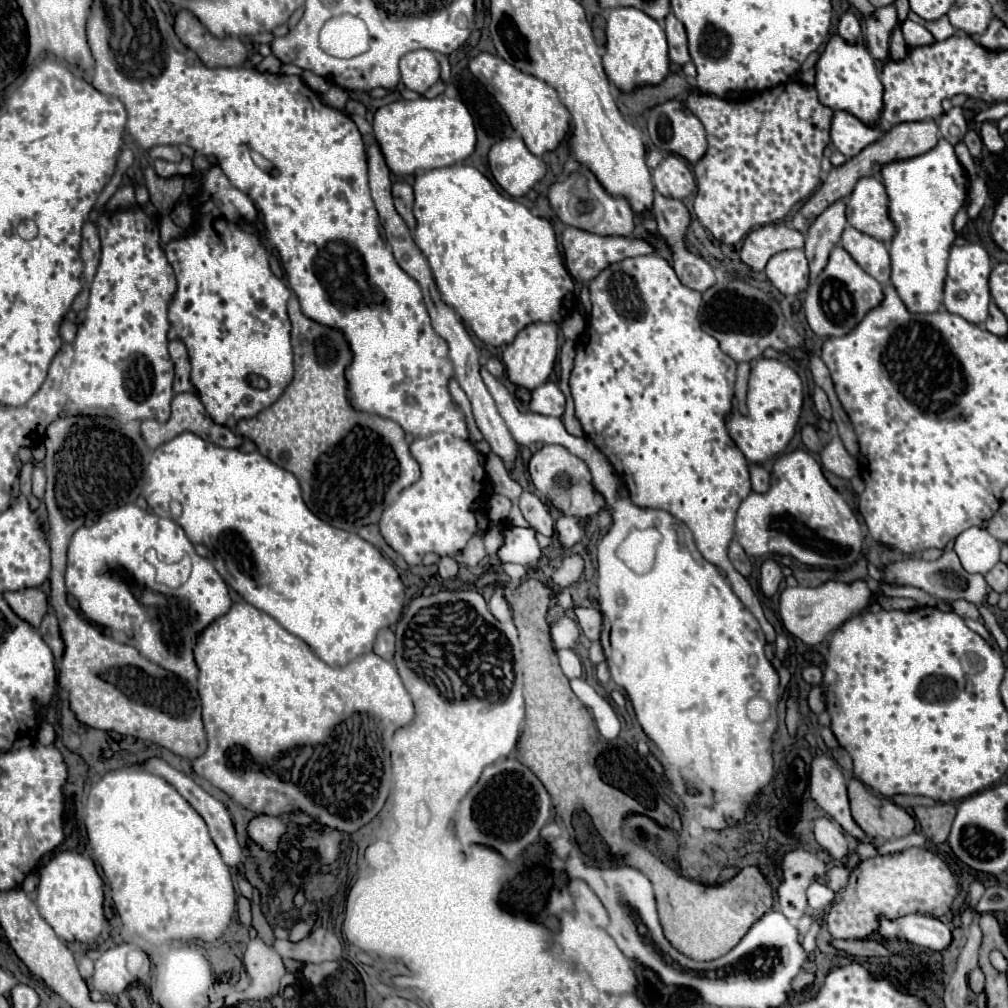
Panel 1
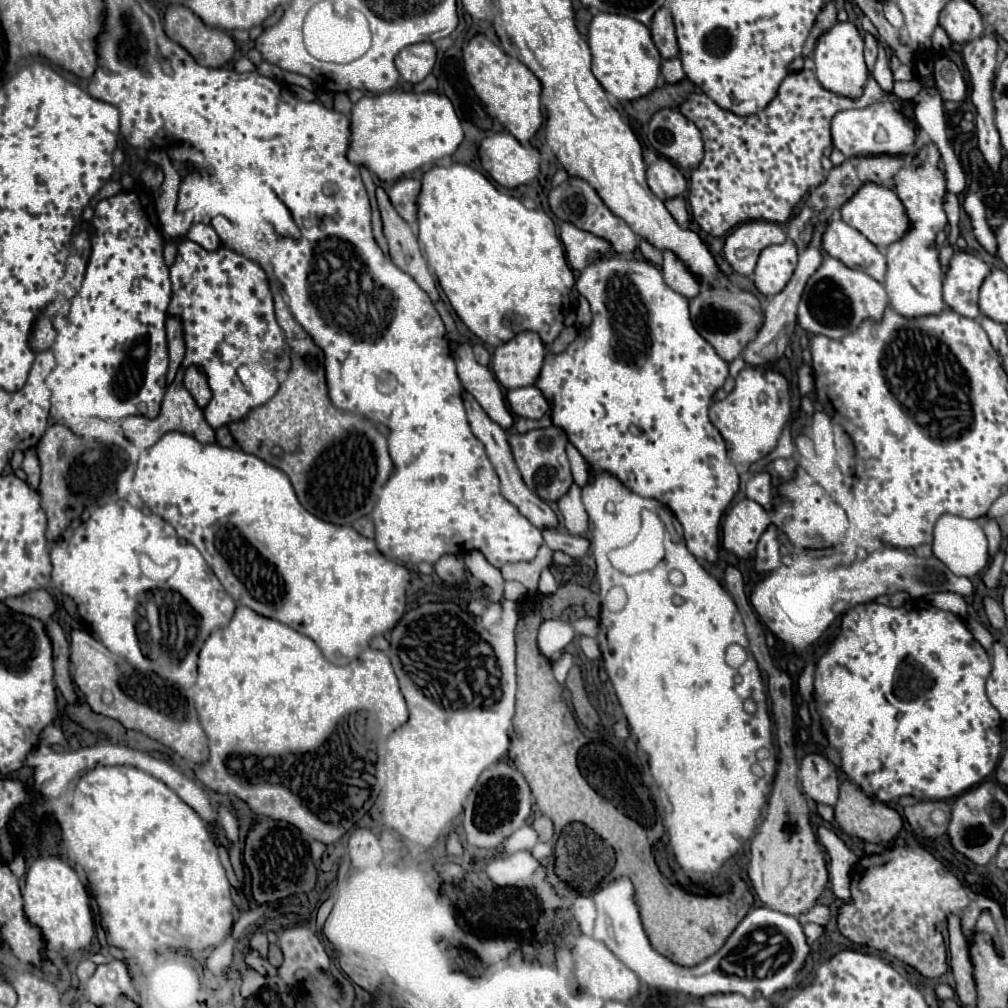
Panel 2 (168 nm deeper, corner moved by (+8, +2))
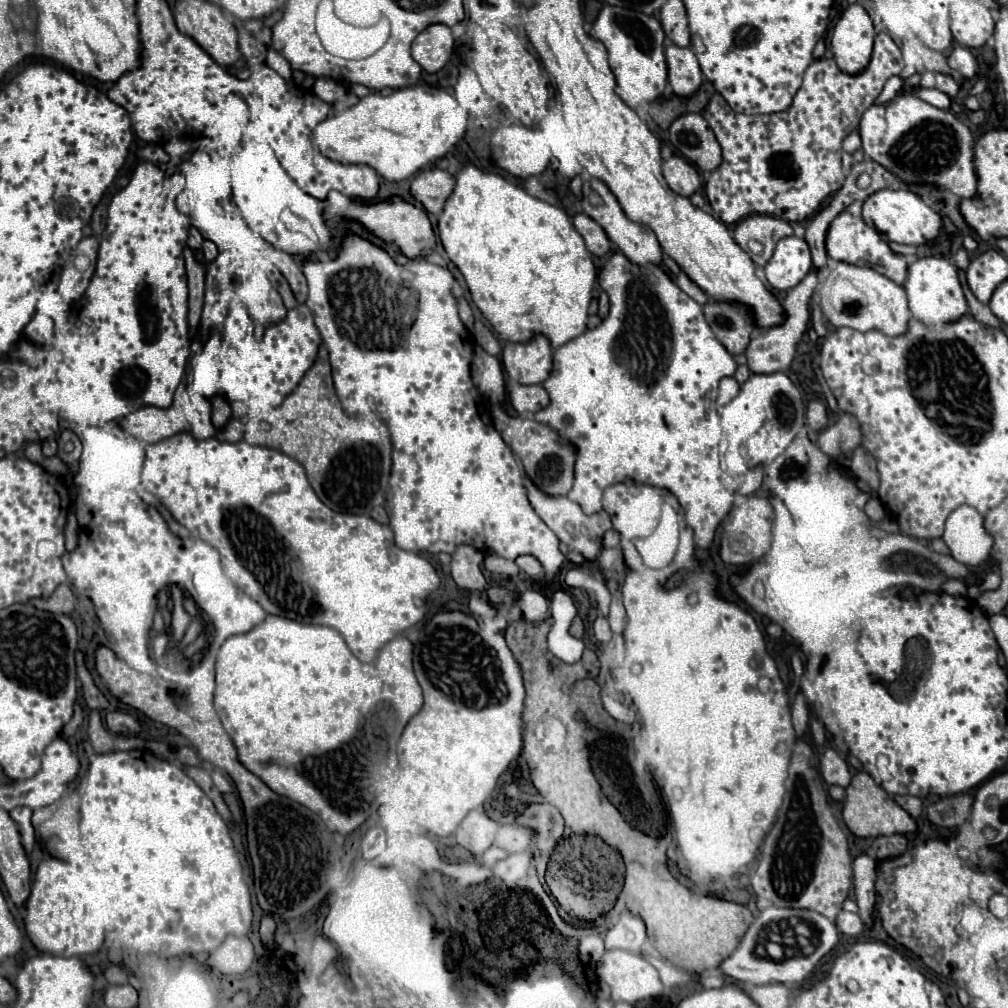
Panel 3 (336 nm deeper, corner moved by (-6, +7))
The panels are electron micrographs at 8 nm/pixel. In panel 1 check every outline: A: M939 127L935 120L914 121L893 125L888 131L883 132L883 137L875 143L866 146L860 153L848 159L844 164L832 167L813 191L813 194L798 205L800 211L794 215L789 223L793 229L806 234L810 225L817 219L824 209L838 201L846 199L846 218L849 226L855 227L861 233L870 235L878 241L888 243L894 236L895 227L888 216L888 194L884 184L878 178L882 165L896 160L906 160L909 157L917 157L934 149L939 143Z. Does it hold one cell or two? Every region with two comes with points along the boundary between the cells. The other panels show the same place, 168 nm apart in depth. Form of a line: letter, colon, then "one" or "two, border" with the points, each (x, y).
A: two, border (877, 177), (874, 175), (862, 176), (855, 183), (846, 199)

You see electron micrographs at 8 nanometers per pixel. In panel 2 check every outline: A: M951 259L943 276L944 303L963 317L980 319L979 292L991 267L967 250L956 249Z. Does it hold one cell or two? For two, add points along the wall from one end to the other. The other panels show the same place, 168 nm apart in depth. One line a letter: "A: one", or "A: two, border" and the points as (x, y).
A: one

